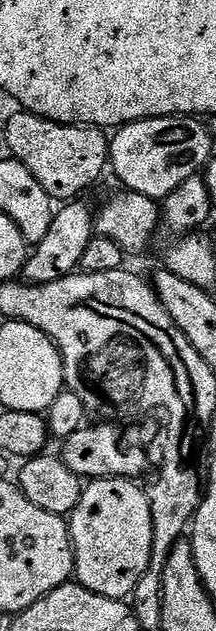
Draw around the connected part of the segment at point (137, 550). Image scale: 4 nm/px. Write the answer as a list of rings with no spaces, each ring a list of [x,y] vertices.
[[[128,478],[90,481],[68,519],[76,581],[99,596],[128,599],[149,567],[153,543],[151,504],[148,493],[137,485]]]

